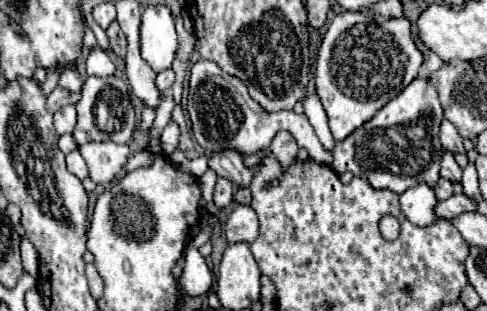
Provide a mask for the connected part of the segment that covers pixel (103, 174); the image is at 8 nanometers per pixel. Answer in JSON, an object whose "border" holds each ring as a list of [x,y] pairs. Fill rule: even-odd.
{"border":[[[87,142],[79,146],[79,152],[89,166],[91,180],[97,184],[111,182],[131,154],[127,144],[115,142]]]}

